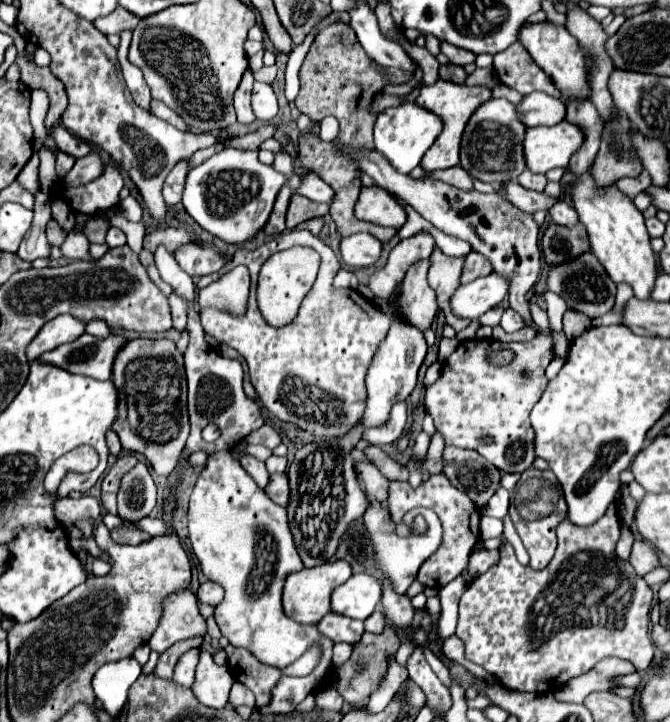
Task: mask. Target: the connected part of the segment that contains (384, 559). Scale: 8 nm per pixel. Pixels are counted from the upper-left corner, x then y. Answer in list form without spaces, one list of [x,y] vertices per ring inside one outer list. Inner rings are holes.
[[[370,501],[368,509],[364,511],[364,527],[366,527],[366,535],[370,537],[370,543],[372,543],[372,549],[374,549],[374,559],[376,559],[376,569],[382,573],[384,579],[390,581],[392,589],[396,593],[404,593],[410,583],[416,579],[416,573],[420,569],[420,565],[432,555],[436,553],[436,549],[440,547],[442,543],[442,527],[440,527],[440,519],[434,511],[430,509],[420,509],[420,515],[426,519],[428,523],[428,541],[426,541],[426,533],[424,535],[418,535],[418,537],[412,537],[410,541],[408,539],[400,539],[396,535],[396,523],[392,521],[390,513],[386,511],[386,507],[382,507],[380,501]]]

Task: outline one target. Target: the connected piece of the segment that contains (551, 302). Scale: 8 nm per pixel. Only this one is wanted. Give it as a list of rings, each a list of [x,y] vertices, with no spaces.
[[[546,291],[544,297],[546,297],[546,303],[548,303],[548,309],[546,309],[546,311],[548,311],[550,321],[562,321],[562,315],[564,315],[564,311],[566,311],[564,299],[562,299],[560,295],[552,293],[552,291]]]

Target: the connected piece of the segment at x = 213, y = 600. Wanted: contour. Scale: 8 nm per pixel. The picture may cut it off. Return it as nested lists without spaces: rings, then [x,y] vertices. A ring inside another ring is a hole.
[[[204,581],[198,589],[198,599],[200,603],[208,603],[208,605],[218,605],[224,599],[224,589],[218,583],[212,581]]]

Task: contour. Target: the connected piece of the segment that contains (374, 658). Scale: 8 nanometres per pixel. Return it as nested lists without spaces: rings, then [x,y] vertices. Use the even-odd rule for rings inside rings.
[[[390,623],[384,627],[384,631],[380,635],[364,633],[362,639],[354,645],[354,651],[352,651],[350,659],[336,669],[332,687],[344,697],[346,703],[350,703],[350,705],[364,705],[368,701],[370,693],[378,689],[382,677],[386,675],[386,671],[388,671],[388,657],[392,657],[398,651],[398,645],[400,645],[400,637],[396,633],[396,627],[390,625]],[[370,675],[372,675],[372,685],[370,685]]]

